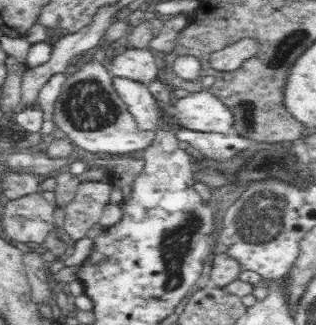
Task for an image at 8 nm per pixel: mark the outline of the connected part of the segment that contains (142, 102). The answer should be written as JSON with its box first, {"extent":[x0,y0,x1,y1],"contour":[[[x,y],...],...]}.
{"extent":[111,77,157,130],"contour":[[[111,77],[111,86],[127,111],[137,120],[141,129],[155,130],[157,127],[157,110],[153,96],[147,90],[145,84],[137,83],[135,80]]]}

